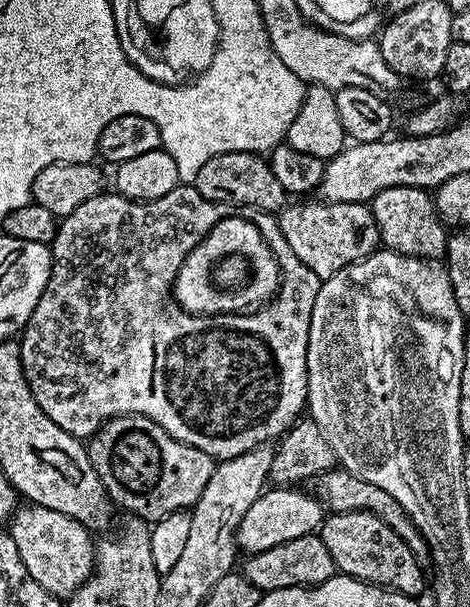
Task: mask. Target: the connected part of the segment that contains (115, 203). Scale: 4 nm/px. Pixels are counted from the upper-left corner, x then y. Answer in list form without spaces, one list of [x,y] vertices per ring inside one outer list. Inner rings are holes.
[[[180,183],[178,188],[169,190],[156,200],[130,200],[120,196],[114,190],[104,190],[98,196],[89,198],[89,202],[81,202],[73,214],[62,217],[55,229],[55,238],[51,241],[51,273],[49,282],[37,302],[37,310],[23,327],[19,349],[25,376],[33,390],[33,398],[37,398],[37,406],[61,426],[69,434],[80,438],[90,438],[98,432],[105,420],[112,420],[115,416],[144,416],[157,426],[161,426],[175,440],[185,442],[197,450],[205,450],[205,454],[214,456],[216,461],[228,460],[237,454],[245,454],[249,450],[260,446],[270,445],[278,441],[283,433],[304,415],[307,406],[307,347],[309,346],[309,326],[313,318],[313,302],[317,302],[321,278],[293,254],[289,242],[285,242],[285,234],[281,234],[278,219],[272,213],[257,210],[253,207],[241,207],[237,215],[245,218],[257,228],[271,247],[271,252],[279,264],[279,291],[266,304],[245,312],[224,312],[222,316],[195,316],[185,312],[178,306],[173,306],[169,297],[173,292],[175,276],[185,258],[198,246],[205,234],[217,226],[217,222],[232,215],[232,205],[207,200],[192,185]]]

